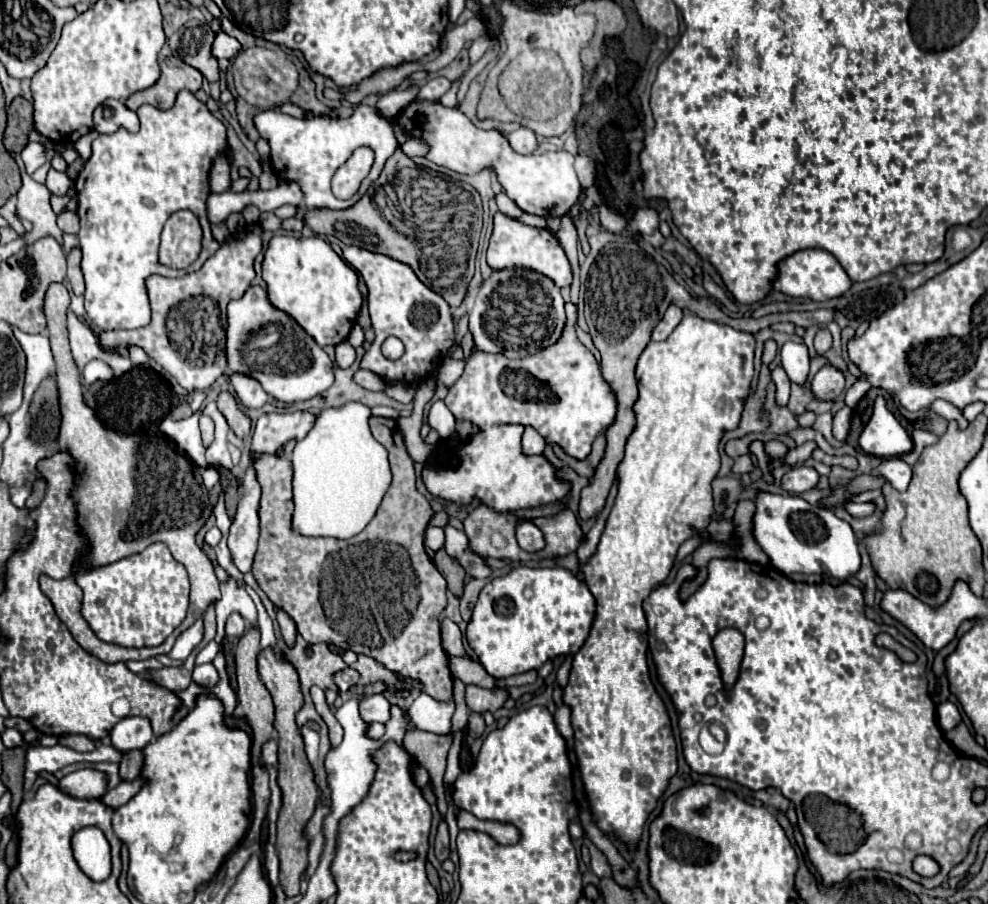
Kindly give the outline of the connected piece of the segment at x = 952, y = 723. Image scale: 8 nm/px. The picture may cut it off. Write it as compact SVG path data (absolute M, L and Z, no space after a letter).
M950 701L938 705L936 713L938 713L938 723L940 723L940 727L942 727L944 733L946 733L946 731L952 731L952 729L962 721L962 719L960 719L960 711L958 711L956 705L950 703Z

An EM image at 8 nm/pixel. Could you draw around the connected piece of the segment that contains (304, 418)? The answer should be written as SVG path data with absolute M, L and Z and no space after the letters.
M310 411L264 413L254 429L252 461L260 453L276 453L290 439L304 439L314 421L316 415Z

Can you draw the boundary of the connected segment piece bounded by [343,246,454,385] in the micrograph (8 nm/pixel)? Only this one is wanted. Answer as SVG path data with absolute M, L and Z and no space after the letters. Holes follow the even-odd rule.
M347 246L343 253L348 265L360 273L368 287L368 311L376 333L376 339L362 357L360 367L370 369L386 383L416 385L424 377L432 375L440 365L442 353L454 345L450 305L438 293L428 289L404 263L356 246ZM390 335L396 335L404 343L404 355L396 361L390 361L380 353L382 341Z

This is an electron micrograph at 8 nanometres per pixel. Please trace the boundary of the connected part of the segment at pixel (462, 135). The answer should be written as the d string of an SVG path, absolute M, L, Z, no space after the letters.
M416 99L410 103L410 111L404 107L396 117L396 123L404 127L406 135L428 145L428 153L424 155L428 161L462 175L476 175L484 169L492 169L506 195L522 211L538 217L564 217L578 203L582 187L574 171L574 155L568 151L518 155L512 151L506 135L496 129L478 129L458 107L444 107L440 101Z

